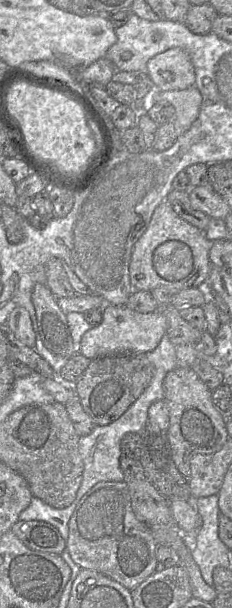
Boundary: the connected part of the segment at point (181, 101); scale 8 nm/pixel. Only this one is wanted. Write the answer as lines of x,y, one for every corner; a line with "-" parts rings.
194,85
188,89
177,91
161,91
152,86
152,90
142,101
140,113
146,113
150,104
167,102
175,108
174,124
176,124
177,138
188,131
197,119
202,103
202,97

